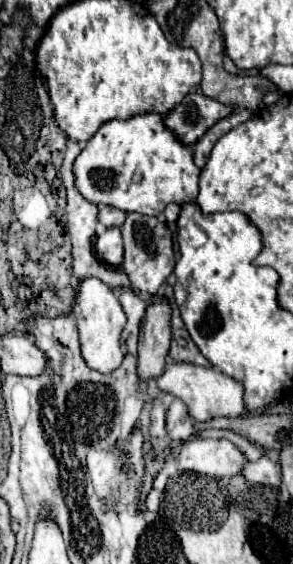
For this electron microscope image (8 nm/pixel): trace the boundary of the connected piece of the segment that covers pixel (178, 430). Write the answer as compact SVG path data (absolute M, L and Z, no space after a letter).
M173 399L171 407L167 409L167 433L169 433L169 439L173 439L175 443L187 441L195 433L193 419L187 415L187 407L179 399Z

